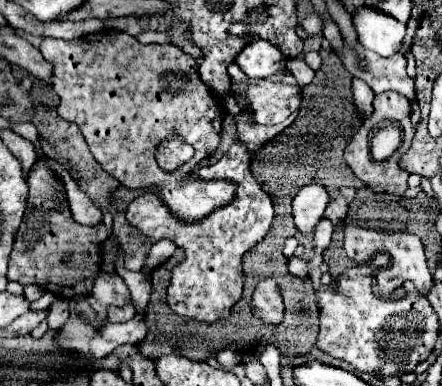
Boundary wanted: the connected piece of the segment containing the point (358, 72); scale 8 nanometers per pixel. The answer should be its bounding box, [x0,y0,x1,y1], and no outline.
[341,46,415,98]

